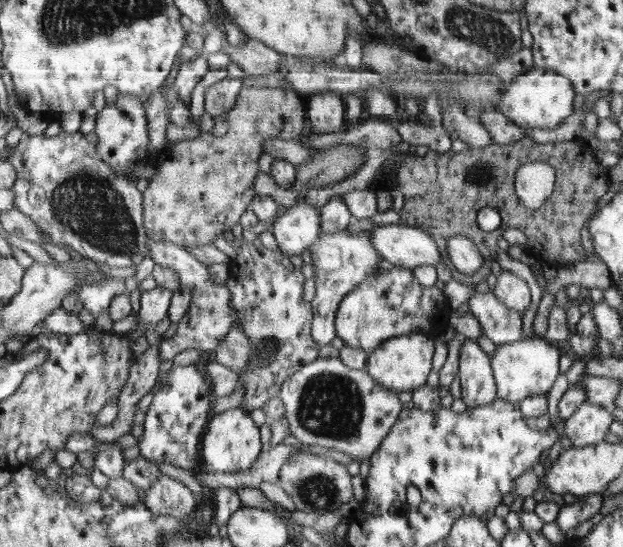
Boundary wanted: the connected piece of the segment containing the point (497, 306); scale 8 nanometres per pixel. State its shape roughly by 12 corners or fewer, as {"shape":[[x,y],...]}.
{"shape":[[474,290],[468,307],[495,345],[523,339],[522,314],[493,291]]}

